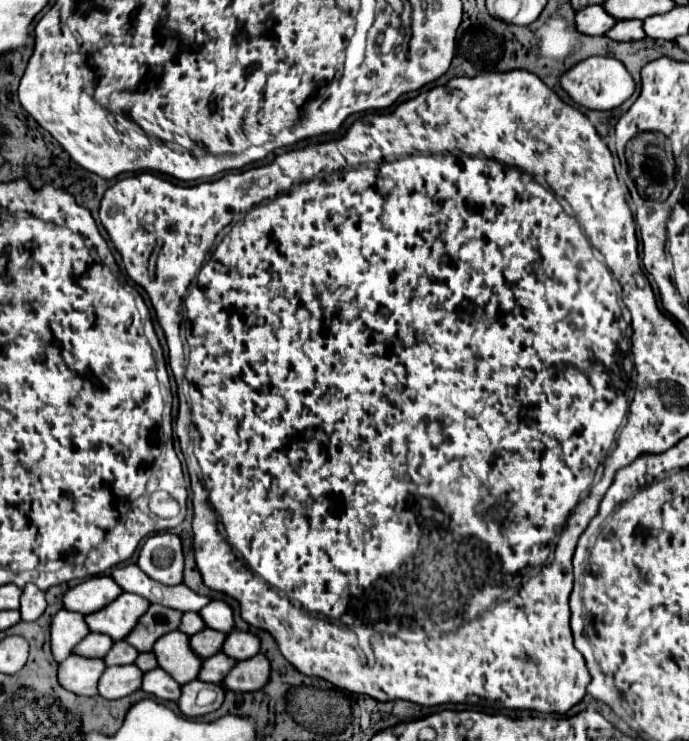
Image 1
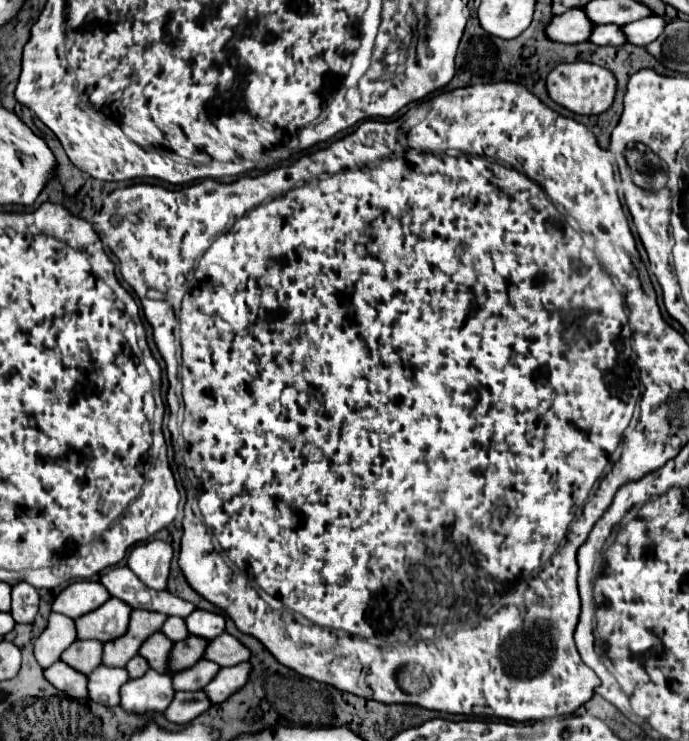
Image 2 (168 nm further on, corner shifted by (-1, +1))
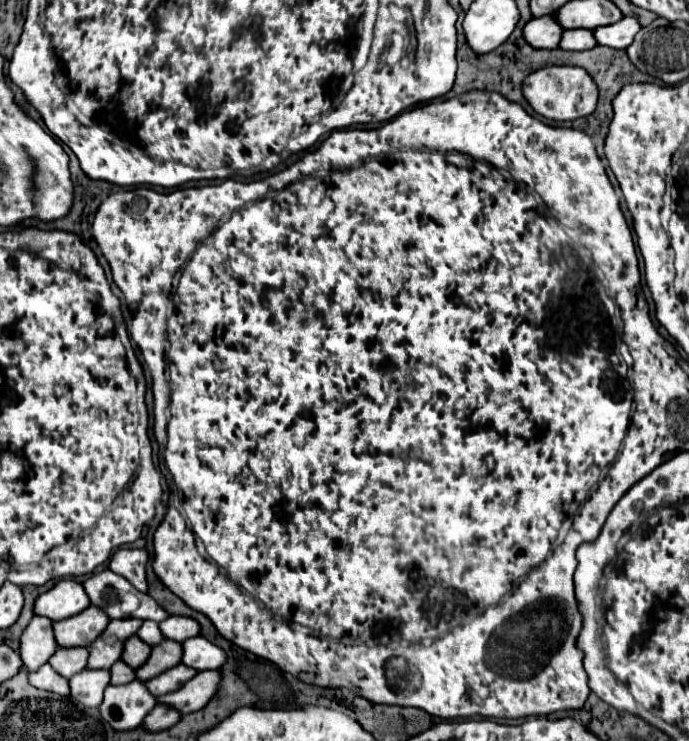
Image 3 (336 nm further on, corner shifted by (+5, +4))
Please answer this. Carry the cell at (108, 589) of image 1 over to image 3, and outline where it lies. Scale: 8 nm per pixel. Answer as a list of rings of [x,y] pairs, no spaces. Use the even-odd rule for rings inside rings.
[[[62,579],[50,591],[42,593],[36,599],[34,615],[42,615],[52,621],[60,621],[60,619],[78,615],[88,605],[90,605],[90,599],[86,597],[86,591],[82,589],[80,583],[74,579]]]

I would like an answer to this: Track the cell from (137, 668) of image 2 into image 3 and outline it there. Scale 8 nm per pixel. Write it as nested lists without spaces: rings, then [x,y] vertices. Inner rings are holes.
[[[118,661],[110,667],[110,685],[126,685],[134,681],[134,669],[128,669],[124,661]]]

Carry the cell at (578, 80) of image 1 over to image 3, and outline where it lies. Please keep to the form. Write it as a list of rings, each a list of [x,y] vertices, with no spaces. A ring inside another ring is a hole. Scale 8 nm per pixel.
[[[552,65],[530,73],[522,83],[522,95],[538,115],[550,121],[574,121],[578,117],[590,115],[596,109],[598,87],[584,69],[568,65],[562,67]]]

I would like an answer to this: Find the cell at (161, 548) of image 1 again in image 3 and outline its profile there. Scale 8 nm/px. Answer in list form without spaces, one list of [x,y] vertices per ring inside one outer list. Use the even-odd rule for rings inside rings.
[[[118,549],[110,557],[110,571],[128,579],[138,591],[146,591],[146,563],[148,553],[144,549]]]

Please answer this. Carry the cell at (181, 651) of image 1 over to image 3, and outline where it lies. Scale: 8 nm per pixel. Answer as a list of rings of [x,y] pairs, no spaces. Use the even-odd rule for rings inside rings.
[[[134,635],[134,637],[126,639],[120,659],[124,659],[124,663],[130,665],[132,669],[138,669],[140,665],[146,663],[148,655],[150,655],[150,645],[146,645],[144,641],[138,641],[138,637]]]

